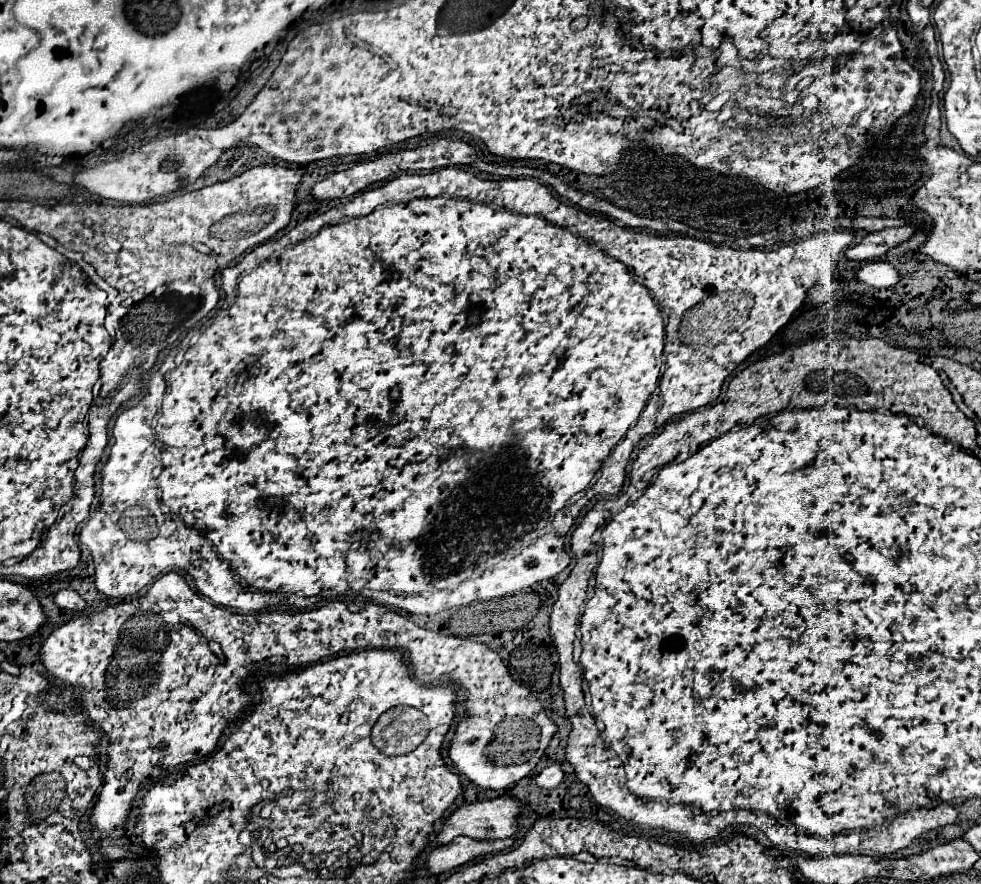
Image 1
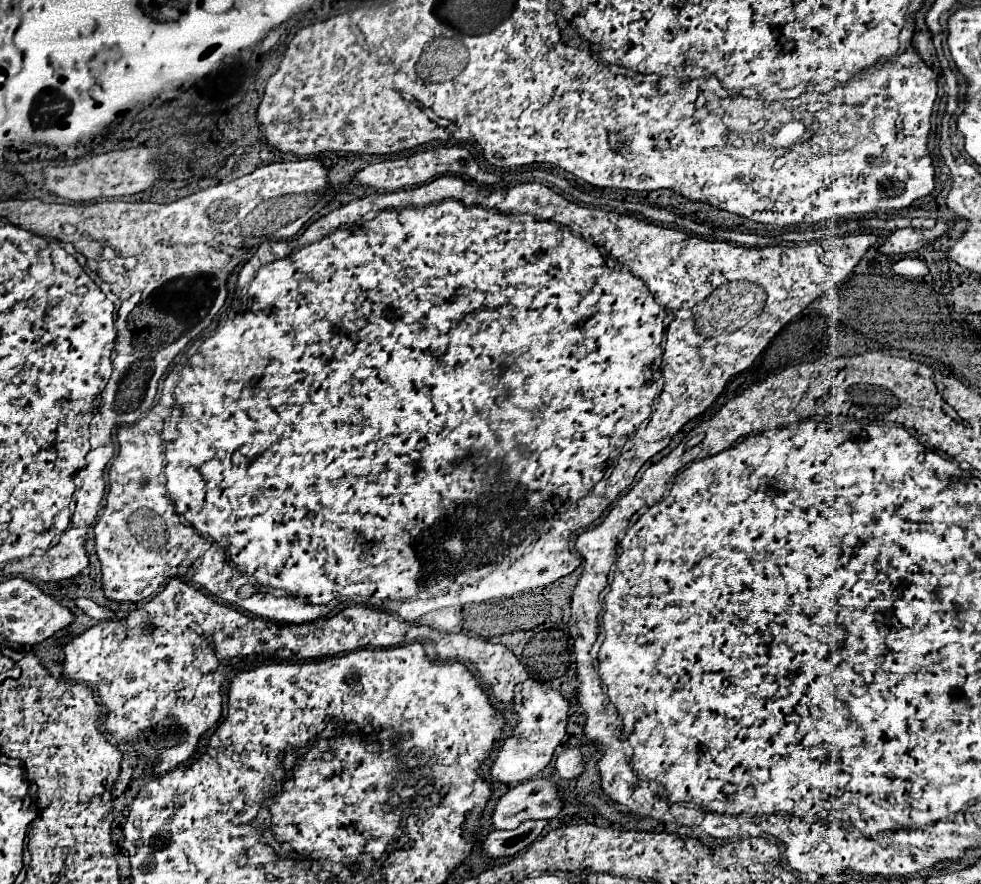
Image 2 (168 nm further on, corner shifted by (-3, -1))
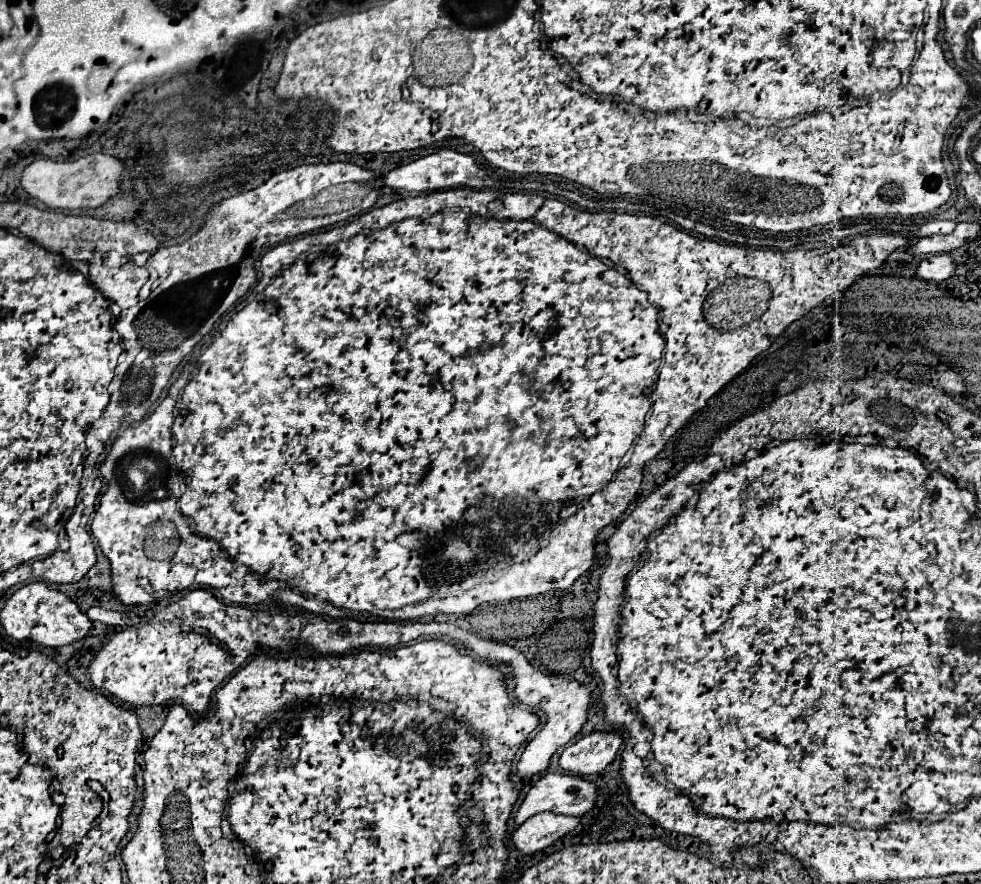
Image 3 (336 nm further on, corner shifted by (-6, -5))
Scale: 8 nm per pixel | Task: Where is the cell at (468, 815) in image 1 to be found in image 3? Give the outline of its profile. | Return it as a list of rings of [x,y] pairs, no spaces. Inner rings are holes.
[[[545,774],[525,794],[525,800],[519,806],[513,822],[515,822],[515,826],[519,826],[527,818],[531,818],[539,812],[555,812],[555,814],[565,814],[565,816],[583,816],[587,810],[593,808],[593,804],[595,804],[595,784],[591,784],[589,780],[579,778],[579,776],[569,776],[569,774]]]

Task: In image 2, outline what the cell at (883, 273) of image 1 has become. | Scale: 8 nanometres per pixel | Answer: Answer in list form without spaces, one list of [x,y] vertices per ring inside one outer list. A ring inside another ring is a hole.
[[[902,258],[902,260],[894,262],[892,270],[904,278],[922,278],[928,274],[928,266],[920,258]]]

